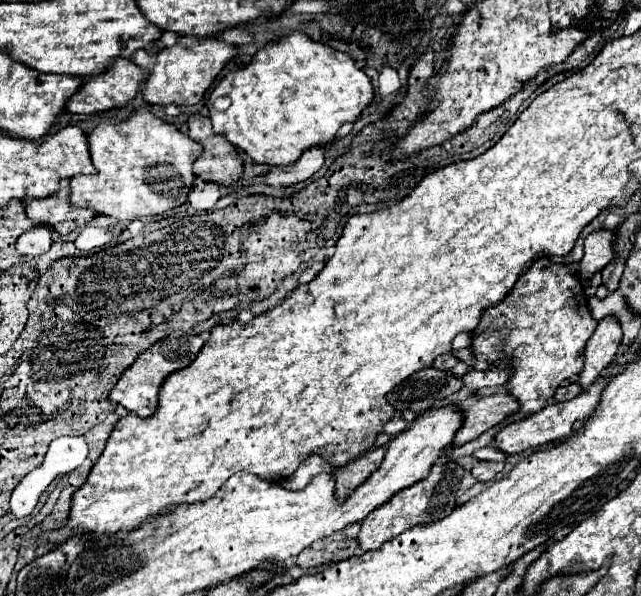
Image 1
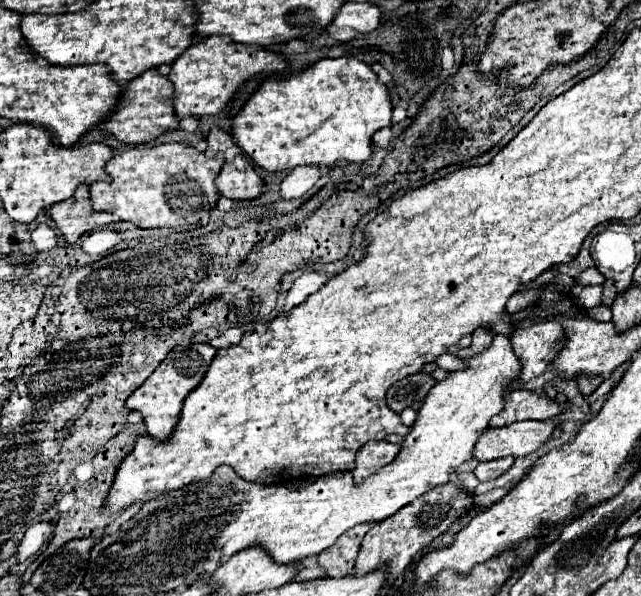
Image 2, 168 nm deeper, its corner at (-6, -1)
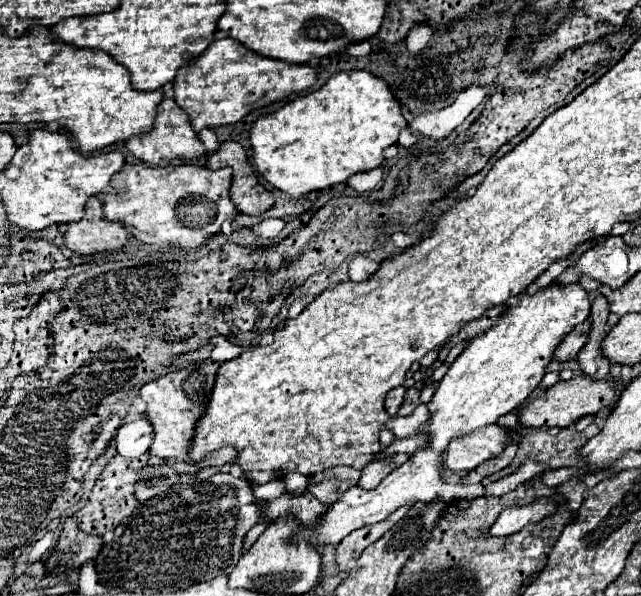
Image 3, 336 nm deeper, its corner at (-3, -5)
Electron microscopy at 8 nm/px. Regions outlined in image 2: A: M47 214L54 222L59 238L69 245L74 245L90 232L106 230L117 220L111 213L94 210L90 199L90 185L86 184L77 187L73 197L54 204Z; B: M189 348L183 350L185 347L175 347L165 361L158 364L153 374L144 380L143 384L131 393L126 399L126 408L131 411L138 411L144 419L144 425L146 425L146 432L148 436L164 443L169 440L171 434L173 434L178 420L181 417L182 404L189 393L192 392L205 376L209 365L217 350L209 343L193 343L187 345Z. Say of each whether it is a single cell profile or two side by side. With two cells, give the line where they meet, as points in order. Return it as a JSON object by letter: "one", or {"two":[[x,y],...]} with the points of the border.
{"A":"one","B":"one"}

